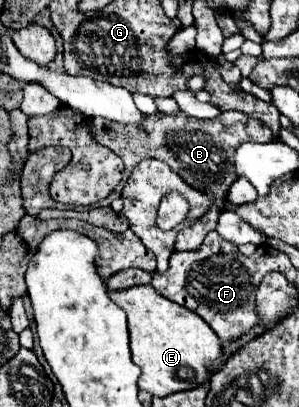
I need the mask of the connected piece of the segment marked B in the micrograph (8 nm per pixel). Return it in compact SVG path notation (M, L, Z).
M228 111L220 113L218 117L210 121L202 119L192 119L186 113L178 115L148 115L142 127L132 127L132 125L122 125L116 121L106 121L106 119L92 119L92 133L98 143L110 147L114 153L118 153L126 165L124 179L128 179L130 171L142 161L142 159L158 159L168 163L186 183L192 187L212 193L216 201L220 203L230 185L238 179L234 173L234 151L238 145L246 141L256 141L264 143L272 139L270 129L254 121L252 117L240 113L240 111Z

